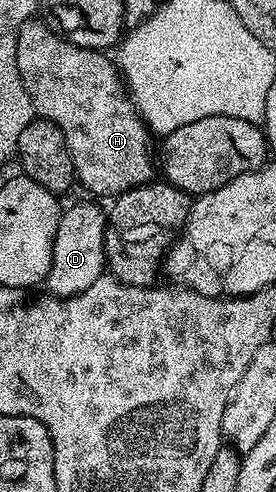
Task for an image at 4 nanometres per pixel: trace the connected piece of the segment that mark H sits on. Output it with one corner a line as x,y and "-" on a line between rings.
41,20
21,24
17,36
17,68
29,92
29,100
36,115
46,122
52,122
65,138
69,156
75,165
78,185
83,185
91,194
118,196
134,186
143,186
152,181
157,174
157,162
151,159
153,135
132,104
118,65
112,59
110,62
107,56
104,51
86,50
66,42

